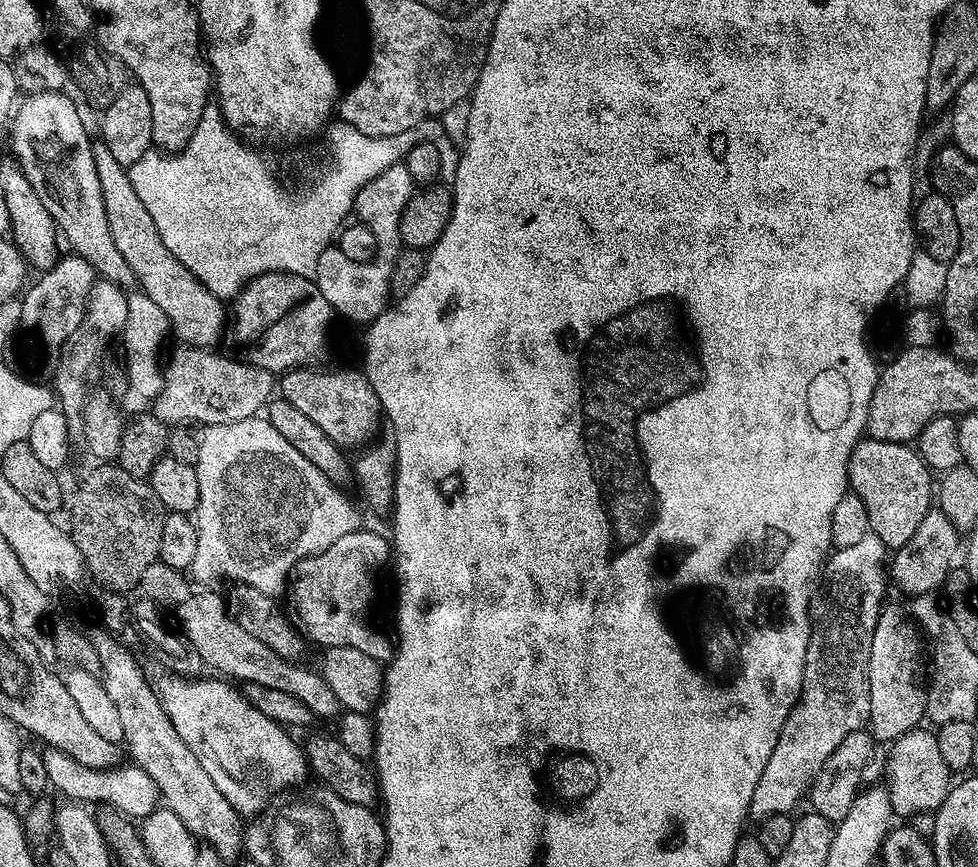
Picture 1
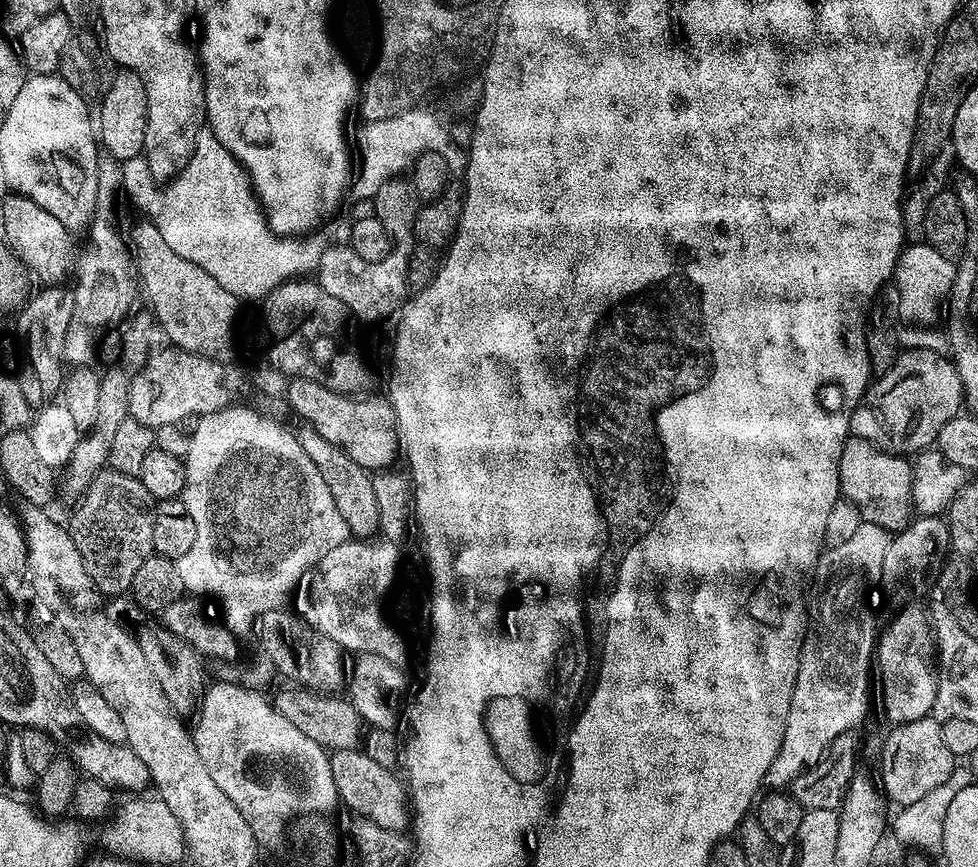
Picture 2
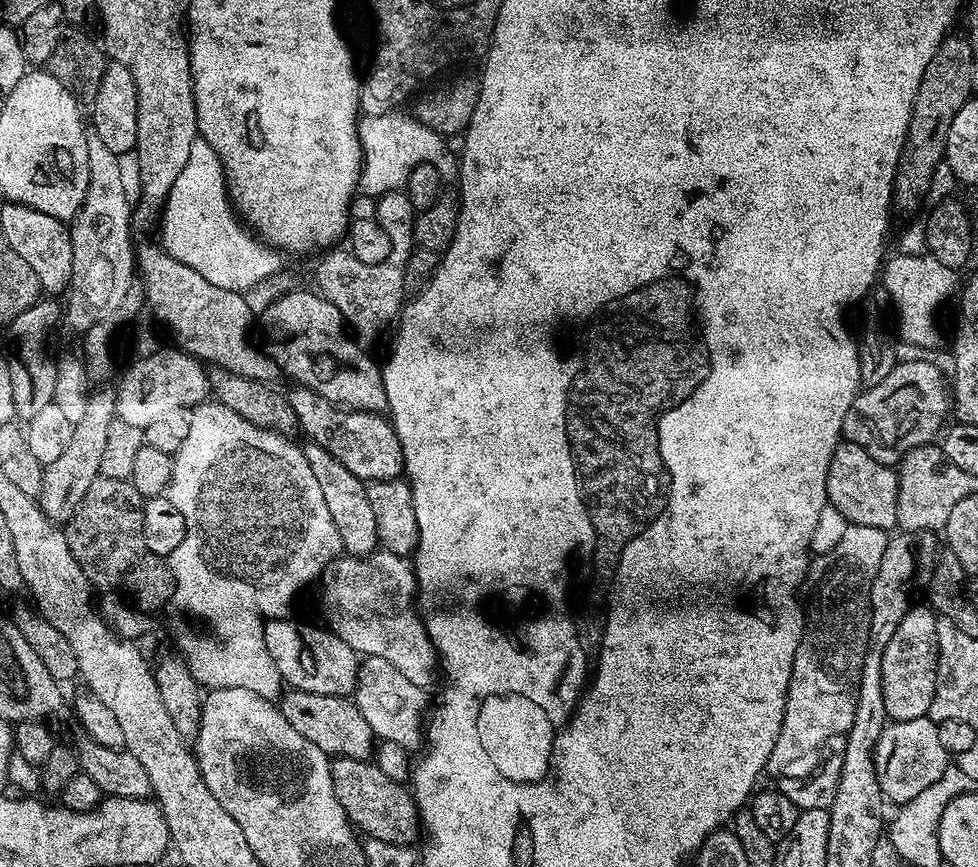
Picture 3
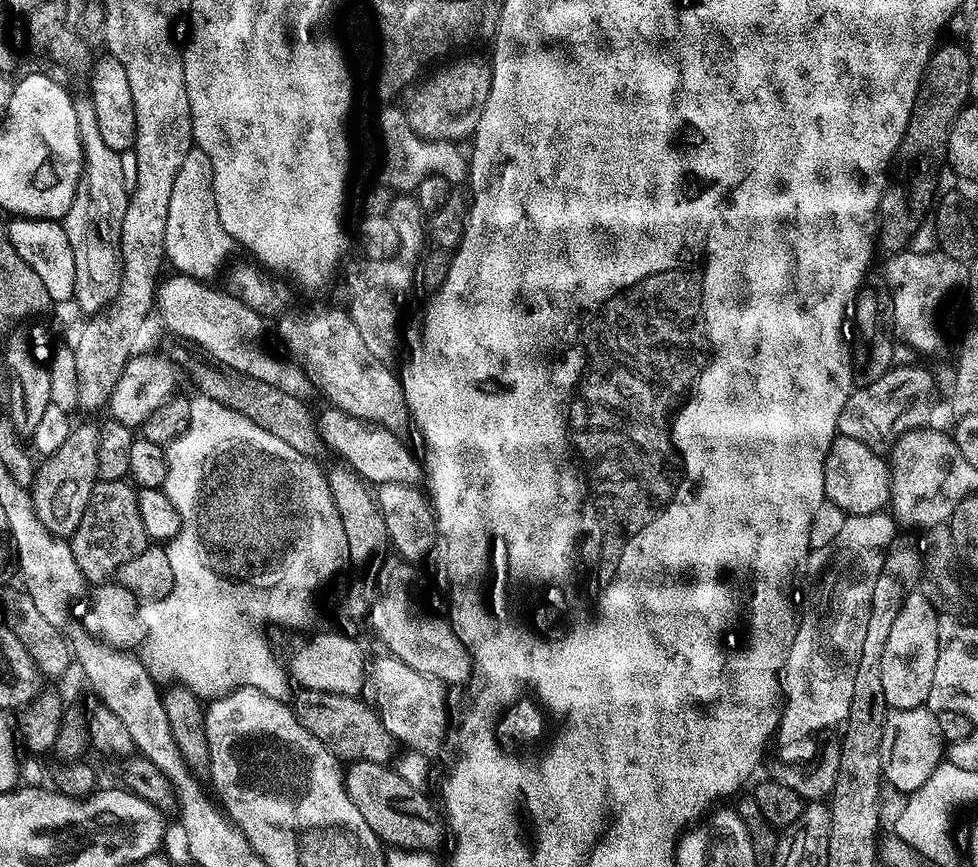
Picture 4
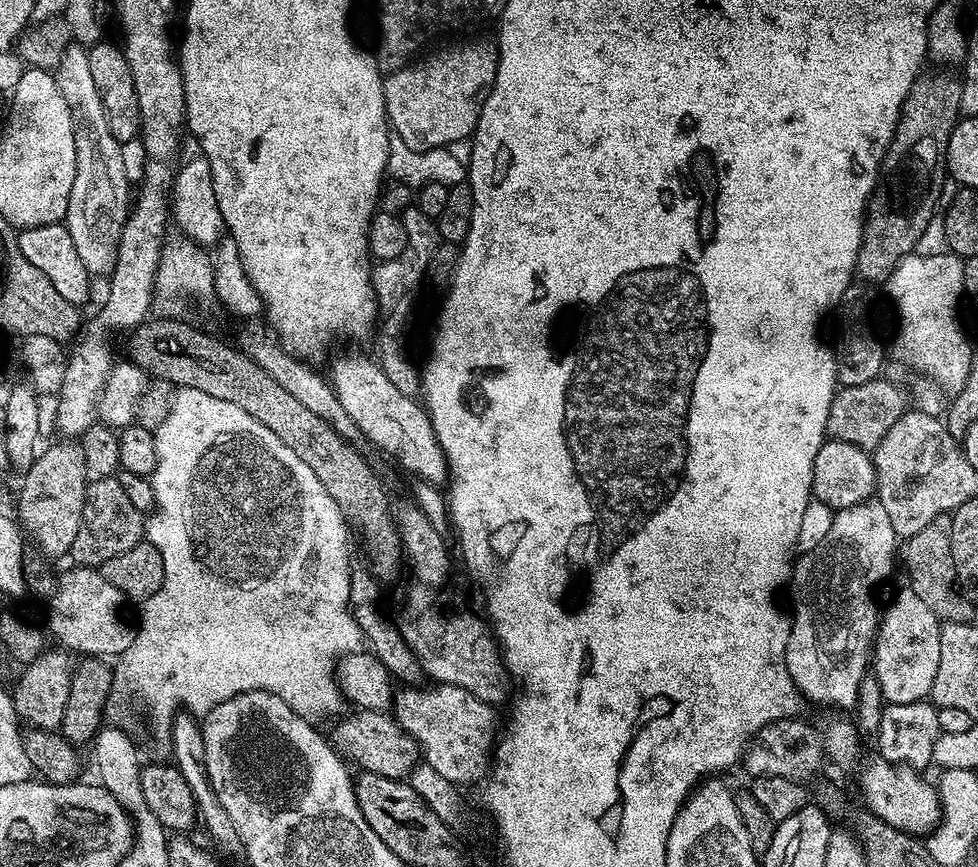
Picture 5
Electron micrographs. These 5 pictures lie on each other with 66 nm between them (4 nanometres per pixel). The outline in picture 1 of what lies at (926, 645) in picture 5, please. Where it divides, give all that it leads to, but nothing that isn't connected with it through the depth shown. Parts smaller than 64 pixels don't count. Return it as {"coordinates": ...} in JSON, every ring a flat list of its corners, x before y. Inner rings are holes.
{"coordinates":[[885,603,874,630,874,642,870,646,870,710,867,727,873,741,891,742,902,734,921,727,928,711,926,687,926,656,920,653,922,636,911,615,896,604]]}

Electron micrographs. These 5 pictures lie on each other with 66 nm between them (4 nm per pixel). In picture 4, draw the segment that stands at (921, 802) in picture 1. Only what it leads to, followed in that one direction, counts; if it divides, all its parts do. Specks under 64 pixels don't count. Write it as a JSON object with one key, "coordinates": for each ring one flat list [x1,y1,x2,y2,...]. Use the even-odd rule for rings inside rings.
{"coordinates":[[926,706,910,710,894,708,889,711,882,730,880,751,880,770,887,783,889,780,902,794,917,791,945,756,946,741,938,726,937,713,931,712]]}

